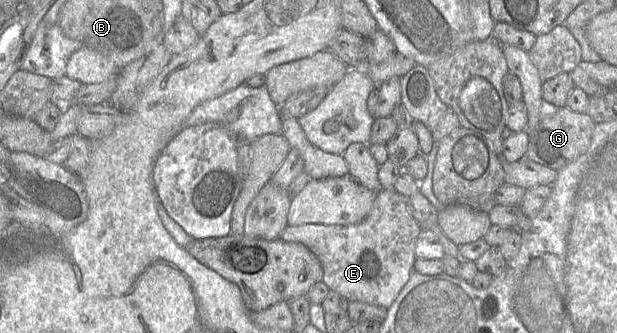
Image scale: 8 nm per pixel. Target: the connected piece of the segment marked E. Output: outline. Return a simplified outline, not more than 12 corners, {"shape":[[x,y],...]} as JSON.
{"shape":[[395,189],[359,223],[287,225],[348,301],[386,309],[442,259]]}

